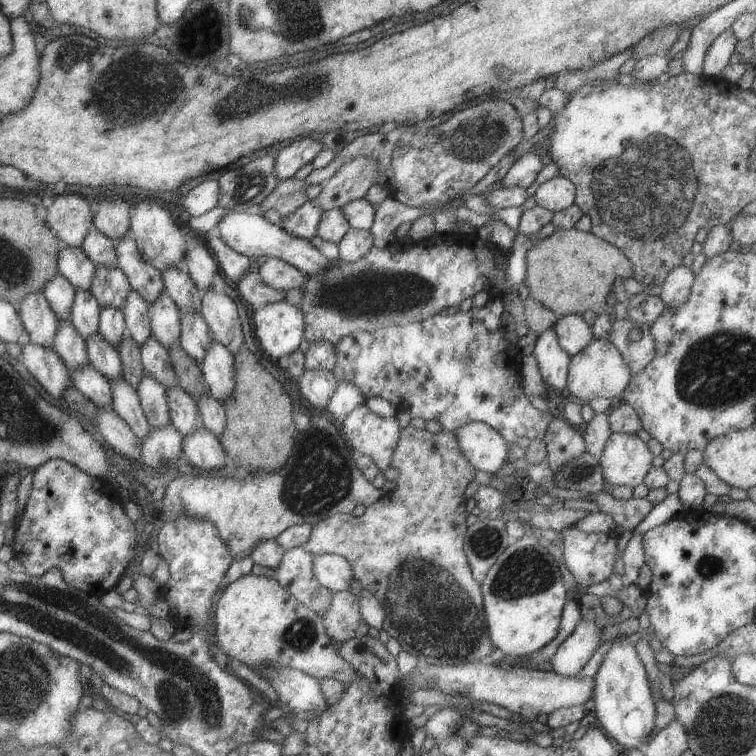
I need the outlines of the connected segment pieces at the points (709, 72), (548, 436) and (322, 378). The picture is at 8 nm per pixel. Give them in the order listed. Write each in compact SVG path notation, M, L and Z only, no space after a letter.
M729 29L722 31L713 40L705 52L702 62L702 75L706 78L720 77L720 71L728 64L731 54L735 51L737 40Z
M563 417L552 418L543 440L546 460L553 473L559 470L559 466L586 451L583 432L571 427Z
M305 369L297 381L301 398L305 399L316 412L325 412L329 398L334 394L336 379L331 371Z

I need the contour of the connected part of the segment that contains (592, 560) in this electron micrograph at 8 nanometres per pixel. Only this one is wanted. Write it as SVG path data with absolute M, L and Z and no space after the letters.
M575 524L563 528L560 534L562 537L561 550L564 565L580 588L600 583L612 574L617 546L615 545L616 540L615 538L611 538L611 534L586 534L578 530Z

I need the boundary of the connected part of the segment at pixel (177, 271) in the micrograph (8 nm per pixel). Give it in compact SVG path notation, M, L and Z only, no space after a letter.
M169 266L160 272L165 292L177 306L179 312L200 314L203 291L197 290L191 278L180 267Z

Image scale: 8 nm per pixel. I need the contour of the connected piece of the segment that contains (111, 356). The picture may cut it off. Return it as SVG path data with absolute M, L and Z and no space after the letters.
M97 332L84 341L89 365L104 376L105 380L117 380L121 376L122 366L120 356L112 344L105 342Z

